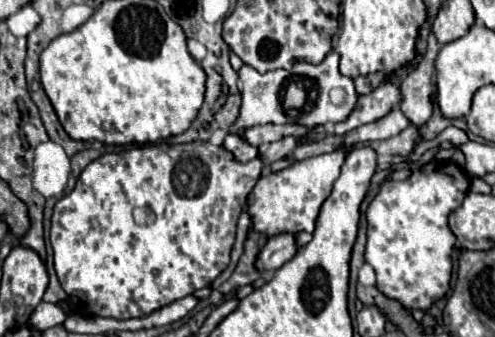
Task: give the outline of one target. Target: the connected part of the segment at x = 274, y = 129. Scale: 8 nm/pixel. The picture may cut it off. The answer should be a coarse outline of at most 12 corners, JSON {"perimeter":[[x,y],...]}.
{"perimeter":[[255,125],[243,129],[251,145],[269,145],[287,135],[307,137],[299,125]]}

